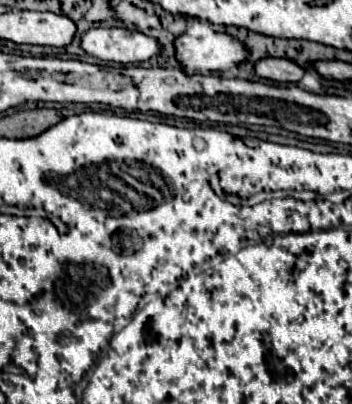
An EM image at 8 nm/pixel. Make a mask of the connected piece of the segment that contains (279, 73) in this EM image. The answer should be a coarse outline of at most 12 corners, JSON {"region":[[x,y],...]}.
{"region":[[267,57],[255,73],[275,83],[297,83],[305,69],[289,59]]}

